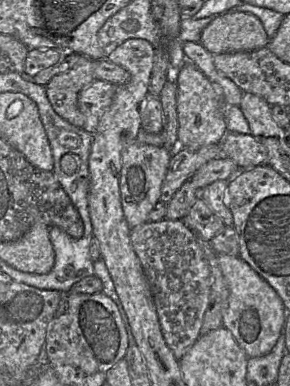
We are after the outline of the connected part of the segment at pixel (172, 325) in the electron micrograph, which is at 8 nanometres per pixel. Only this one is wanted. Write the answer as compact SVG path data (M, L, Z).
M169 219L145 222L131 228L130 238L150 285L164 340L175 358L180 361L201 336L203 316L209 304L211 275L201 243L183 220Z

